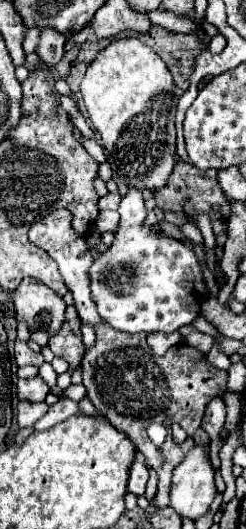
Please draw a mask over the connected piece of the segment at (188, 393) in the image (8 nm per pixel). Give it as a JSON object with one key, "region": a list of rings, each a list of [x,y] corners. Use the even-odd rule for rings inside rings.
{"region":[[[98,324],[94,330],[96,342],[86,350],[80,364],[84,378],[82,384],[86,386],[88,398],[98,414],[106,416],[114,428],[126,432],[144,454],[148,468],[156,470],[160,478],[156,508],[168,506],[172,470],[194,446],[192,434],[200,428],[206,404],[226,390],[228,372],[214,368],[202,352],[188,344],[172,346],[164,356],[154,356],[152,348],[146,344],[146,334],[124,334],[110,328],[108,324]],[[154,418],[160,420],[166,428],[180,424],[188,438],[182,444],[176,444],[172,434],[168,434],[162,446],[154,446],[146,434],[146,428],[150,422],[154,422]]]}

